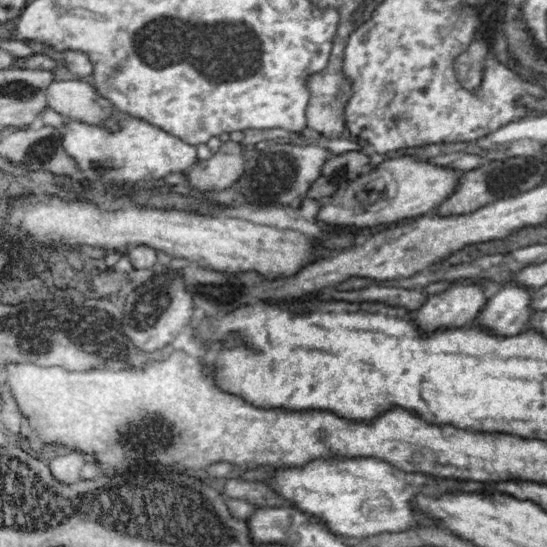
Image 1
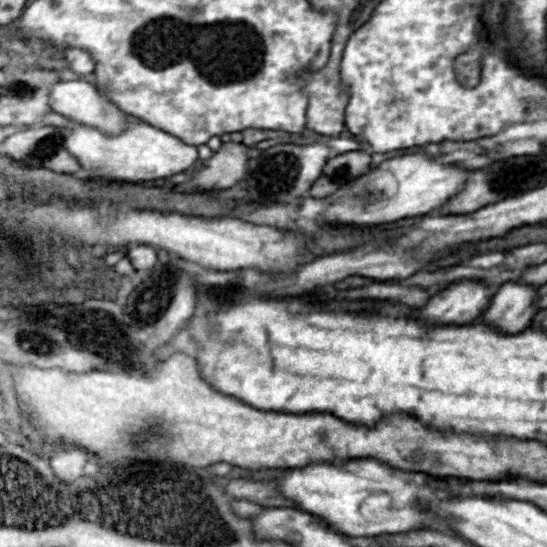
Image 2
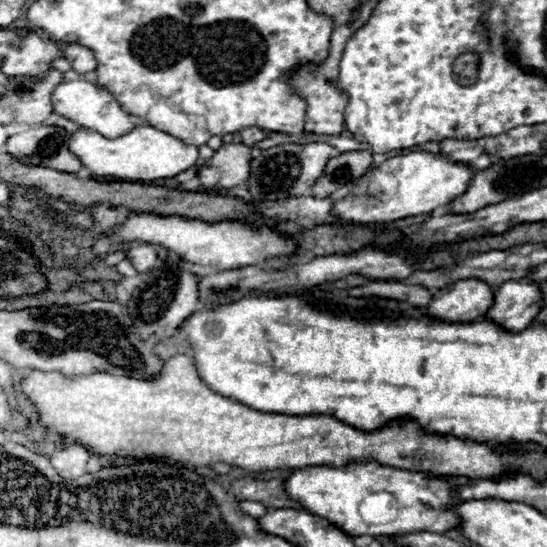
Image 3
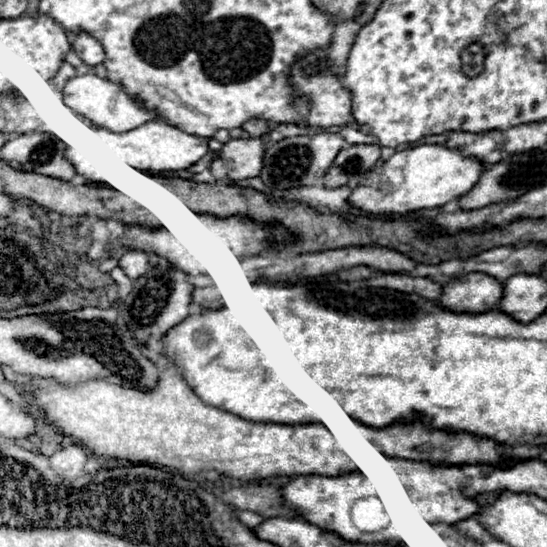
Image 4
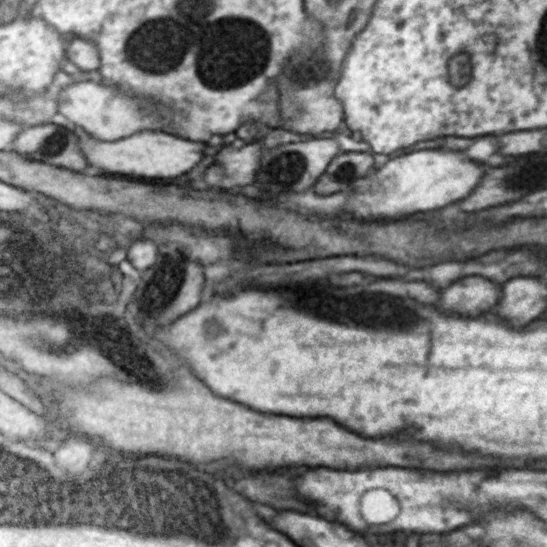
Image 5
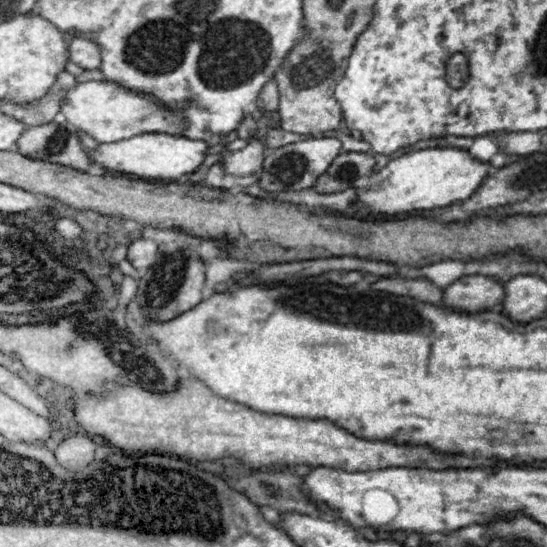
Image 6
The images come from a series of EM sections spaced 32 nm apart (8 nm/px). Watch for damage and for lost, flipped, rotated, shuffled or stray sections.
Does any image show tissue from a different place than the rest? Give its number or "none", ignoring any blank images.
none

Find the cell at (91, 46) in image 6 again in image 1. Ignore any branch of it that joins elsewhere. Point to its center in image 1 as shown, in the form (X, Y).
(77, 63)

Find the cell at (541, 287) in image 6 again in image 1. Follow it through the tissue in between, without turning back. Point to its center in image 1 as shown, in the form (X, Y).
(509, 312)

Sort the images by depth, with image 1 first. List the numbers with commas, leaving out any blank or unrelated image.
1, 2, 3, 4, 5, 6

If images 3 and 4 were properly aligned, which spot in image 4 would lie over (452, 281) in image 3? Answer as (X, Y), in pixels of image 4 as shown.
(457, 276)

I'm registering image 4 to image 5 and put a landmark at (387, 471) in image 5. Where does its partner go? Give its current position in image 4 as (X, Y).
(396, 463)

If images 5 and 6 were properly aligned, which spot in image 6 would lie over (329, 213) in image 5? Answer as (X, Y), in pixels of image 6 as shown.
(329, 213)

